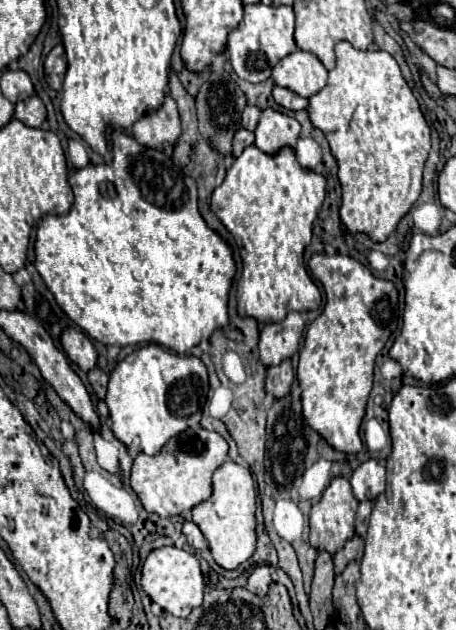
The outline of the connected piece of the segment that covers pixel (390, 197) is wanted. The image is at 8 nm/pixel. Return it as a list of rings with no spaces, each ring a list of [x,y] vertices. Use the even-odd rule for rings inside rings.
[[[341,41],[335,45],[335,55],[337,67],[329,71],[327,85],[309,99],[307,111],[313,127],[323,131],[327,137],[331,153],[339,165],[337,175],[343,191],[339,215],[343,229],[349,233],[365,233],[371,237],[371,241],[381,243],[395,231],[403,215],[421,195],[423,165],[431,149],[429,125],[419,109],[415,95],[403,79],[397,61],[387,51],[359,51],[351,43]]]

